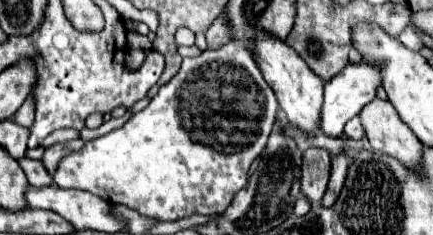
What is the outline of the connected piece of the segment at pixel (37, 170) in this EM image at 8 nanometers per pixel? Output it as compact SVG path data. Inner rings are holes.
M23 157L23 159L19 161L19 165L21 165L21 169L25 171L25 175L27 175L27 179L29 179L29 185L39 187L39 189L53 185L51 175L45 171L45 167L41 165L41 161L31 161L31 159Z

